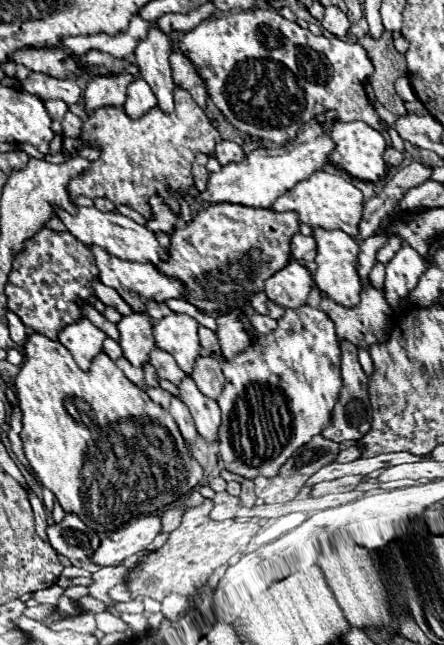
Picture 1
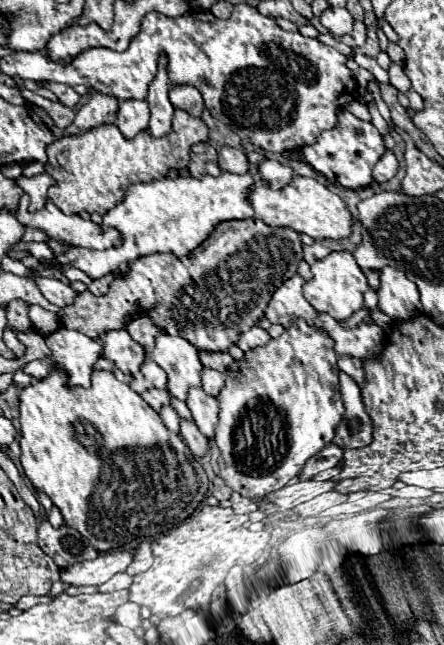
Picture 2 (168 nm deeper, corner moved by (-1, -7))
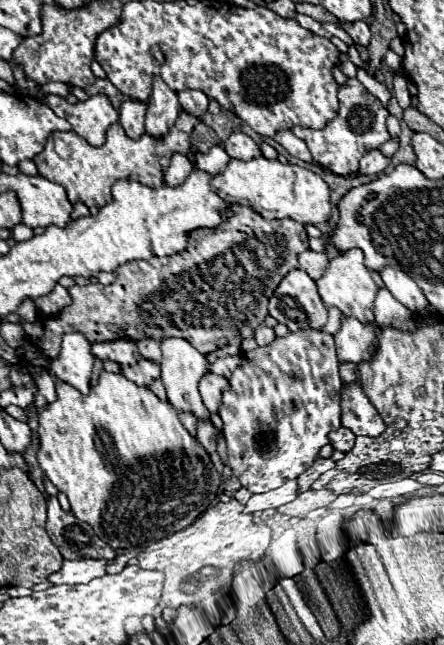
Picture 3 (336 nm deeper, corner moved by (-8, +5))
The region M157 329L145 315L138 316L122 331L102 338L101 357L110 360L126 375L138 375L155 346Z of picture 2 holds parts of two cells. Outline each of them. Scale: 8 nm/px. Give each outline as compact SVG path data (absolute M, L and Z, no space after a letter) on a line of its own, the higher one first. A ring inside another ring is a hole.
M140 315L137 319L133 319L126 329L131 338L145 350L146 357L150 357L157 335L157 329L150 319L146 318L145 315Z
M110 331L109 336L102 338L101 357L110 360L118 370L126 375L138 375L146 354L140 344L137 344L127 332Z

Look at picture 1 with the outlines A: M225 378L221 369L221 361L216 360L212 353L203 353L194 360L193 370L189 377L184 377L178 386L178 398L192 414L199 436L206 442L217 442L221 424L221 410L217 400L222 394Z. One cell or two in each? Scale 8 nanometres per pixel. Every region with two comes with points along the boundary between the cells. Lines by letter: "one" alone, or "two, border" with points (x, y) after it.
A: two, border (189, 377), (204, 395), (216, 400)

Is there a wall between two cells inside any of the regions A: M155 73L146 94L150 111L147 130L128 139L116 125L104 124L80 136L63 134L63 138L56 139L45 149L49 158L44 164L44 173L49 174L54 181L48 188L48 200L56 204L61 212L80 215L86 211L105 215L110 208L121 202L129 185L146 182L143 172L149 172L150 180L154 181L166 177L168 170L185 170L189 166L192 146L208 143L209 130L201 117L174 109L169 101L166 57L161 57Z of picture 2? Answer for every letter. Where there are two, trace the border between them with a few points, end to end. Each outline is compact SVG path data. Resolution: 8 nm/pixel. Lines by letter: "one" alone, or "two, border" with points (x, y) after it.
A: two, border (175, 109), (171, 128), (167, 133), (155, 137), (146, 131)

